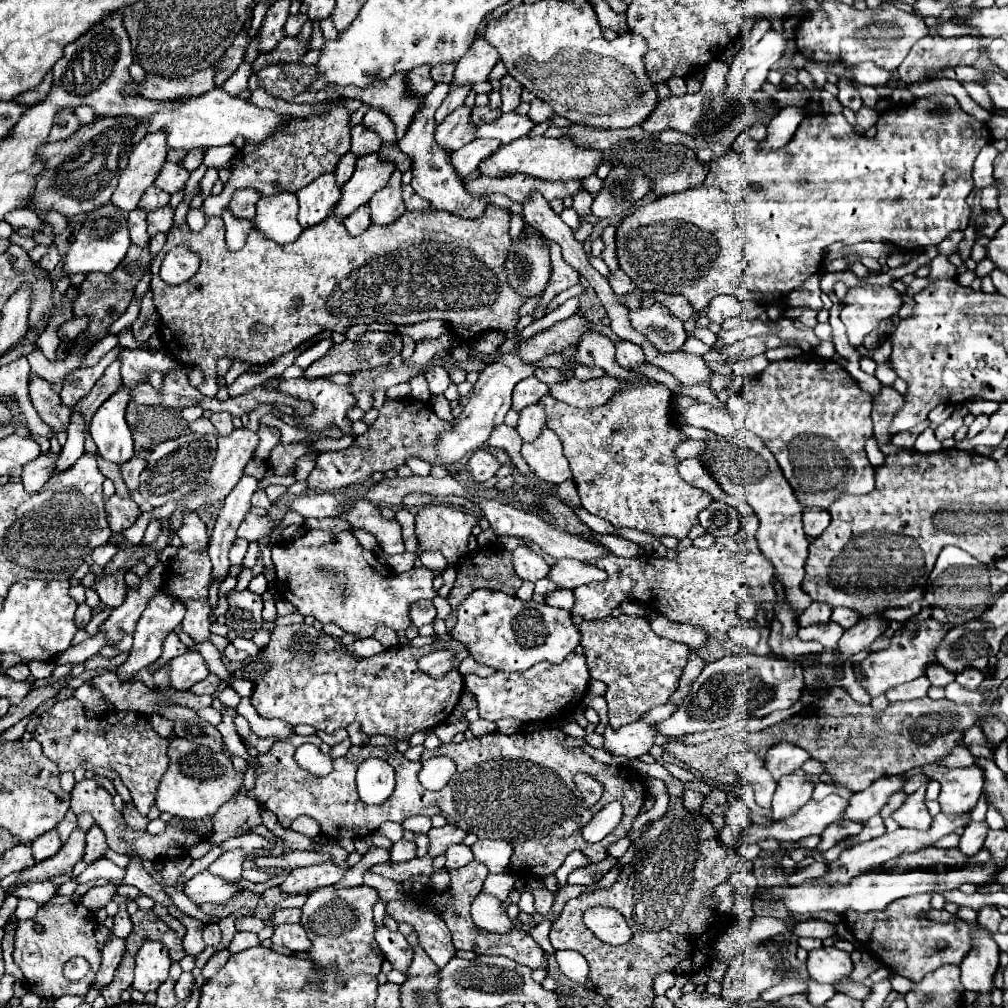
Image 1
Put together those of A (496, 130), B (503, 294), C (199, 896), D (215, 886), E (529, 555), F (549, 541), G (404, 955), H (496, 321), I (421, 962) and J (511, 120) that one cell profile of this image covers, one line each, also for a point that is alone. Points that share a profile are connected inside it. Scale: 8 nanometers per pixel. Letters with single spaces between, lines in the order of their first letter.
A J
B H
C D
E
F
G
I

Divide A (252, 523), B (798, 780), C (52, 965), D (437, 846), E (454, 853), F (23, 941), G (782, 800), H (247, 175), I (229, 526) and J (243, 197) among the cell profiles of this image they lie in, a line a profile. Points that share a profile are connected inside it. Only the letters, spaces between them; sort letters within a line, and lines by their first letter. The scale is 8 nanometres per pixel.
A
B G
C F
D
E
H
I
J

